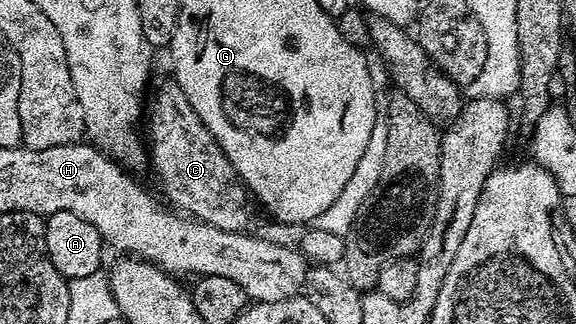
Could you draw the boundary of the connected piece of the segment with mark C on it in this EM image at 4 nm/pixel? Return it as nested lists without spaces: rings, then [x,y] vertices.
[[[168,80],[155,90],[156,87],[151,91],[150,101],[146,106],[146,119],[148,118],[146,142],[150,147],[150,162],[152,158],[152,166],[156,169],[157,176],[164,181],[165,192],[181,206],[179,209],[185,215],[210,224],[214,228],[247,231],[253,221],[252,210],[248,207],[250,195],[248,187],[236,174],[234,164],[226,160],[222,148],[214,140],[214,136],[210,136],[206,124],[202,124],[202,120],[198,118],[198,112],[190,108],[190,100],[186,100],[186,92],[182,92],[182,88],[175,80]]]

